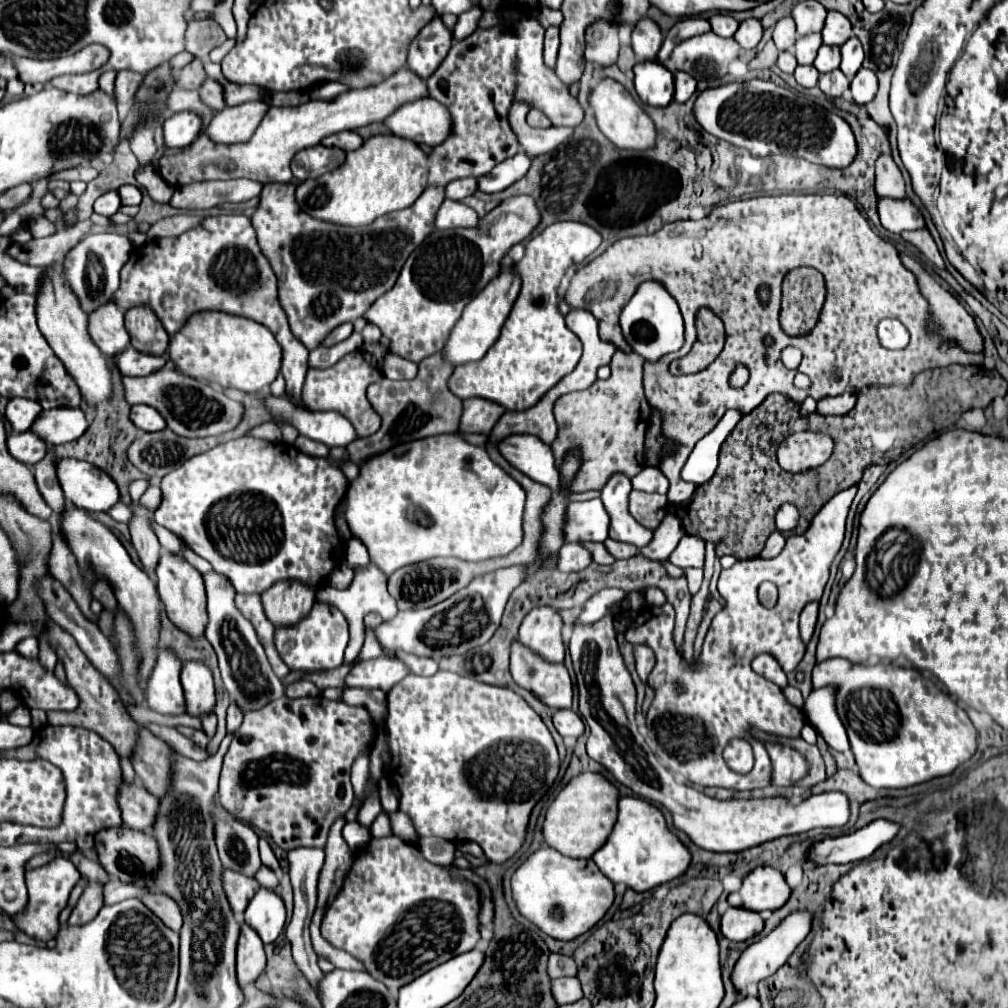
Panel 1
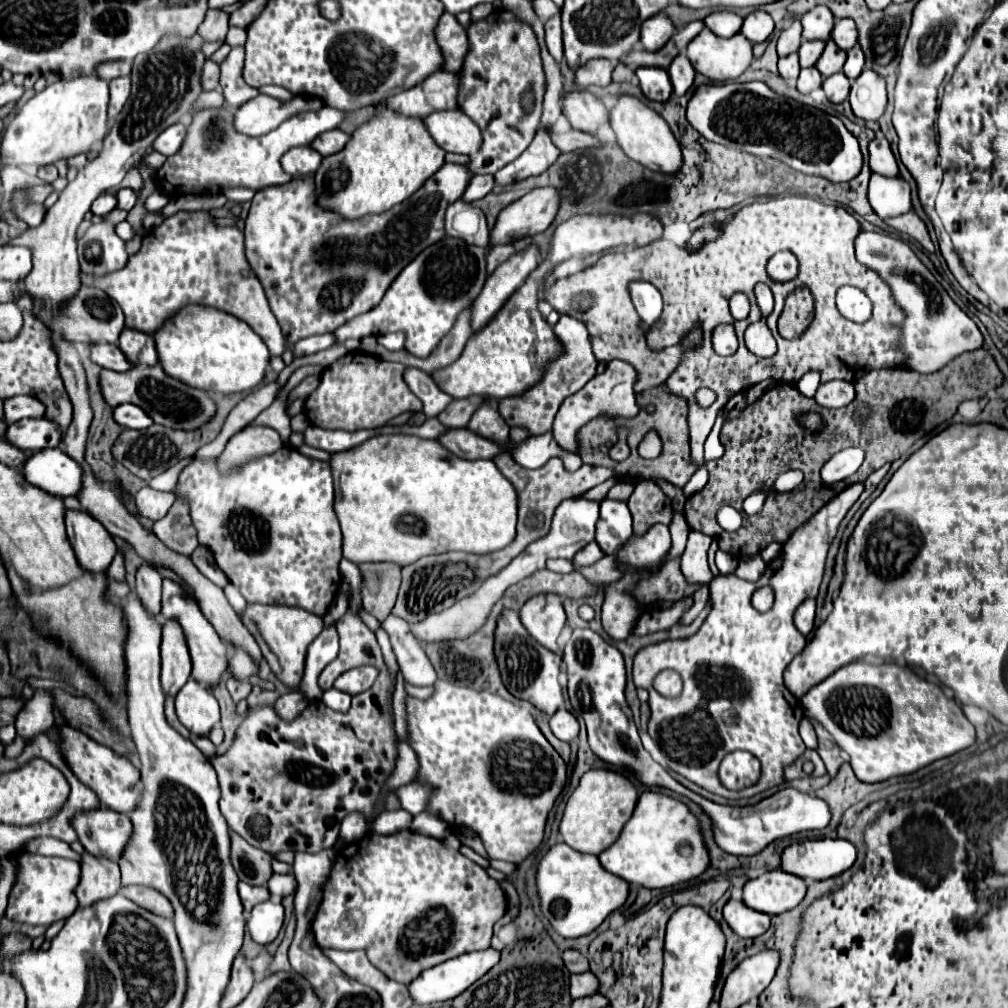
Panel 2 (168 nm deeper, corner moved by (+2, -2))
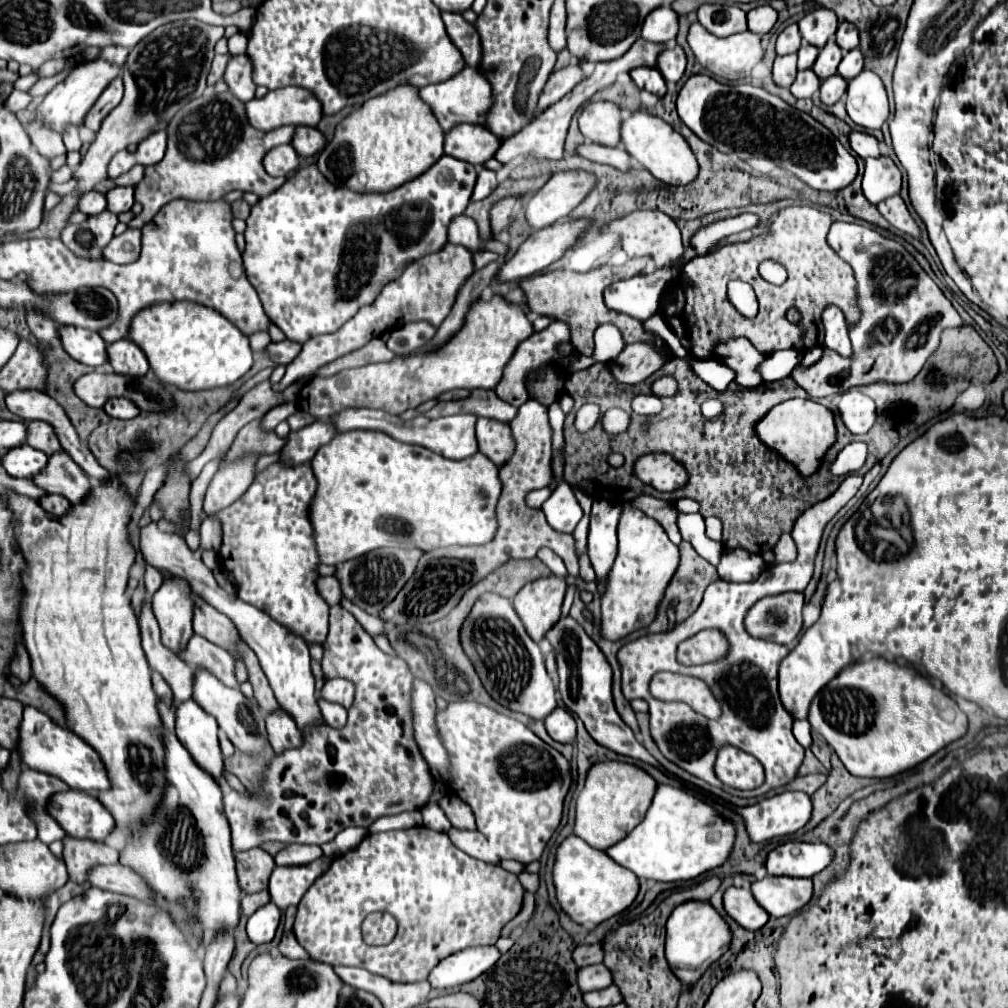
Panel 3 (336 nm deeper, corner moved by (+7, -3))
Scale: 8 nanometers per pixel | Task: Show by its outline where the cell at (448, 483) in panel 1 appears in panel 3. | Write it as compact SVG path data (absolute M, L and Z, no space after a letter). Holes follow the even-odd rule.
M355 430L343 432L343 436L337 436L337 440L331 440L331 444L319 448L311 460L311 468L317 478L315 504L311 504L311 522L315 524L315 542L323 564L337 566L367 552L395 546L407 550L417 548L421 552L431 552L447 546L481 546L491 542L497 534L499 524L495 508L503 486L499 480L499 468L481 452L465 460L449 460L423 446L405 444L381 432ZM353 506L363 510L359 514L371 516L363 516L363 524L361 520L355 524L353 514L357 508Z

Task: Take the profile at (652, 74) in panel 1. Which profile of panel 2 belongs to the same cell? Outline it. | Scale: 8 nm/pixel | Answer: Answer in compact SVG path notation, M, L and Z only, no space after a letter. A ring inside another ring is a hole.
M638 67L636 75L644 95L652 101L666 101L672 93L672 83L666 69L660 67Z

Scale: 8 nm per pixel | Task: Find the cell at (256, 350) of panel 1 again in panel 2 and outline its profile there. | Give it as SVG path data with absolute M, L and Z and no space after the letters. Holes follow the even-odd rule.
M182 307L172 319L164 321L164 327L154 333L154 339L156 351L160 351L158 361L166 375L216 395L254 389L264 379L266 367L270 363L270 351L266 343L244 321L212 307Z

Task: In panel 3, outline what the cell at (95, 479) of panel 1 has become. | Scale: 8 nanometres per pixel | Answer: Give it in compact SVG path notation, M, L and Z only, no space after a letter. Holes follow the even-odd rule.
M23 444L19 448L11 448L11 452L3 456L3 468L13 478L33 478L45 470L47 460L49 456L45 452Z

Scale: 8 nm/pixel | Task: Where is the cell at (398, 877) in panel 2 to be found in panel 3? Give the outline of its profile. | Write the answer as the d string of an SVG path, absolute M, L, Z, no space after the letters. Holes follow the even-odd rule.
M415 826L415 828L409 828L409 830L395 830L395 832L383 832L383 834L367 834L363 838L363 842L353 848L351 852L335 858L329 866L329 870L325 874L321 874L313 884L311 888L305 892L305 896L301 898L299 902L299 910L297 910L297 918L295 918L295 936L299 940L299 944L309 952L311 958L319 960L319 962L325 962L325 964L331 964L331 966L337 966L337 964L343 964L343 966L359 966L359 968L365 968L373 974L379 974L379 976L385 976L393 982L417 982L417 980L425 980L427 974L447 956L459 952L459 950L465 950L465 948L471 948L471 946L487 946L487 944L495 944L497 938L499 938L499 932L501 928L517 916L517 912L521 910L521 900L523 900L523 886L519 884L517 876L515 874L509 874L505 872L503 868L495 866L495 864L487 864L487 862L481 862L477 858L471 858L467 856L465 852L461 852L459 848L455 848L451 844L451 840L447 838L447 834L443 832L435 832L435 830L429 830L429 828L423 828L423 826ZM371 912L389 912L391 916L395 916L397 920L397 934L393 938L393 942L389 942L387 946L367 946L361 938L361 922L365 920L367 914Z

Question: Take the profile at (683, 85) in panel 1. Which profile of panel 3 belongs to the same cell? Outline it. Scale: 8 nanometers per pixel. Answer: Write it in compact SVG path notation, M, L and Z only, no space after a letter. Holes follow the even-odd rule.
M671 46L667 48L667 52L661 52L659 60L657 60L657 68L661 70L663 78L669 82L669 84L677 84L679 78L683 76L685 72L685 52L683 48L679 46Z

